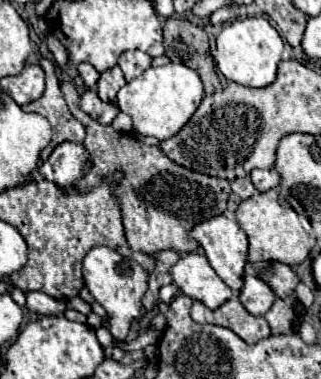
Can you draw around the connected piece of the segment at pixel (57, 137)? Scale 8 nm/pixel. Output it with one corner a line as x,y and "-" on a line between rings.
41,59
39,63
45,71
45,93
41,95
41,99
29,103
29,111
41,113
53,129
53,139
51,143
41,151
41,159
47,161
47,157
51,155
51,151
65,141
73,141
73,143
83,143
85,139
85,127
69,113
65,99
61,95
59,89
59,81
53,69
53,63
49,59

